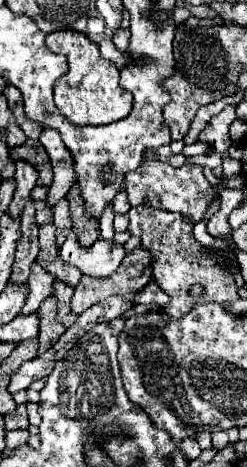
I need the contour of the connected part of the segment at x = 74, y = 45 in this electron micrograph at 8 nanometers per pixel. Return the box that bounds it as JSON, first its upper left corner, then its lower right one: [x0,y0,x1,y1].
[45,31,133,125]

